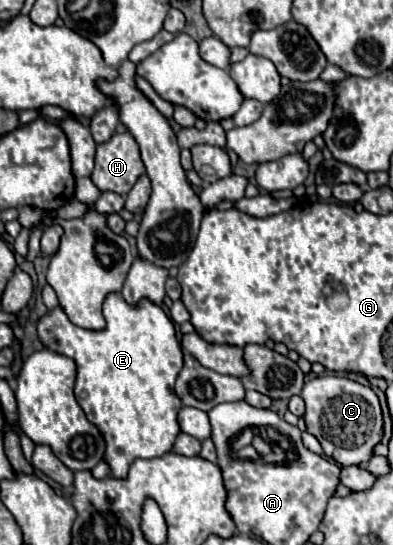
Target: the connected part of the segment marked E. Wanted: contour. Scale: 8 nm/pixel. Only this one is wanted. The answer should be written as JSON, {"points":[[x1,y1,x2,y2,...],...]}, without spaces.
{"points":[[110,292,104,300,104,318,104,330,86,330,72,324,62,306,56,306,38,320,36,330,44,348,54,348,54,352,64,354,76,362,76,400,86,412,88,420,100,428,106,440,106,462,112,468,110,476,122,478,126,476,132,460,156,458,172,450,172,444,180,432,176,416,182,402,174,392,174,380,182,370,182,348,176,338,172,320,164,314,164,310,158,304,150,302,148,298,142,298,138,304,130,306,118,292]]}

